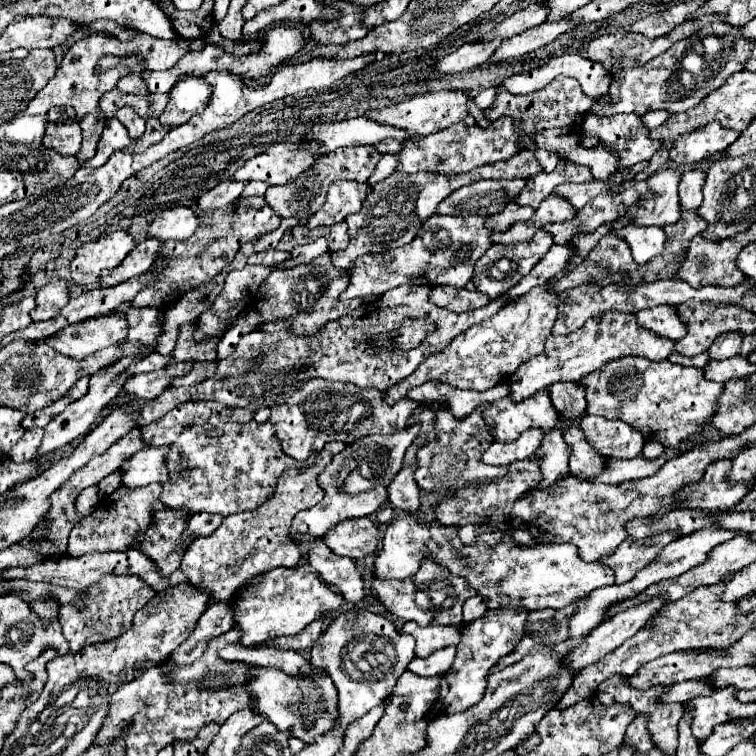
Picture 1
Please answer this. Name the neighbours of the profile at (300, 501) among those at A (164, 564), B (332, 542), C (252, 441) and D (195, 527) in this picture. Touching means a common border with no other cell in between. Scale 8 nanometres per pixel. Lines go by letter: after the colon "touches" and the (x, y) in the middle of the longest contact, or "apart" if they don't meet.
A: touches (183, 555)
B: apart
C: touches (275, 487)
D: touches (211, 534)

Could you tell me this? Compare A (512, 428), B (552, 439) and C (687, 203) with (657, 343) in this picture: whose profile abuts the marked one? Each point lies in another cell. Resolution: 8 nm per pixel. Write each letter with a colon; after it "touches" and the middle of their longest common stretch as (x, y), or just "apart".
A: touches (525, 398)
B: apart
C: apart

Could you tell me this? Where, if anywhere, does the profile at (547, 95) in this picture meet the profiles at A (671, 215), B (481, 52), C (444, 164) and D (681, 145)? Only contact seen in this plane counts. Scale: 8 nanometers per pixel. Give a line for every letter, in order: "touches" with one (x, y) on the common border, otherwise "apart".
A: apart
B: apart
C: touches (513, 119)
D: apart

